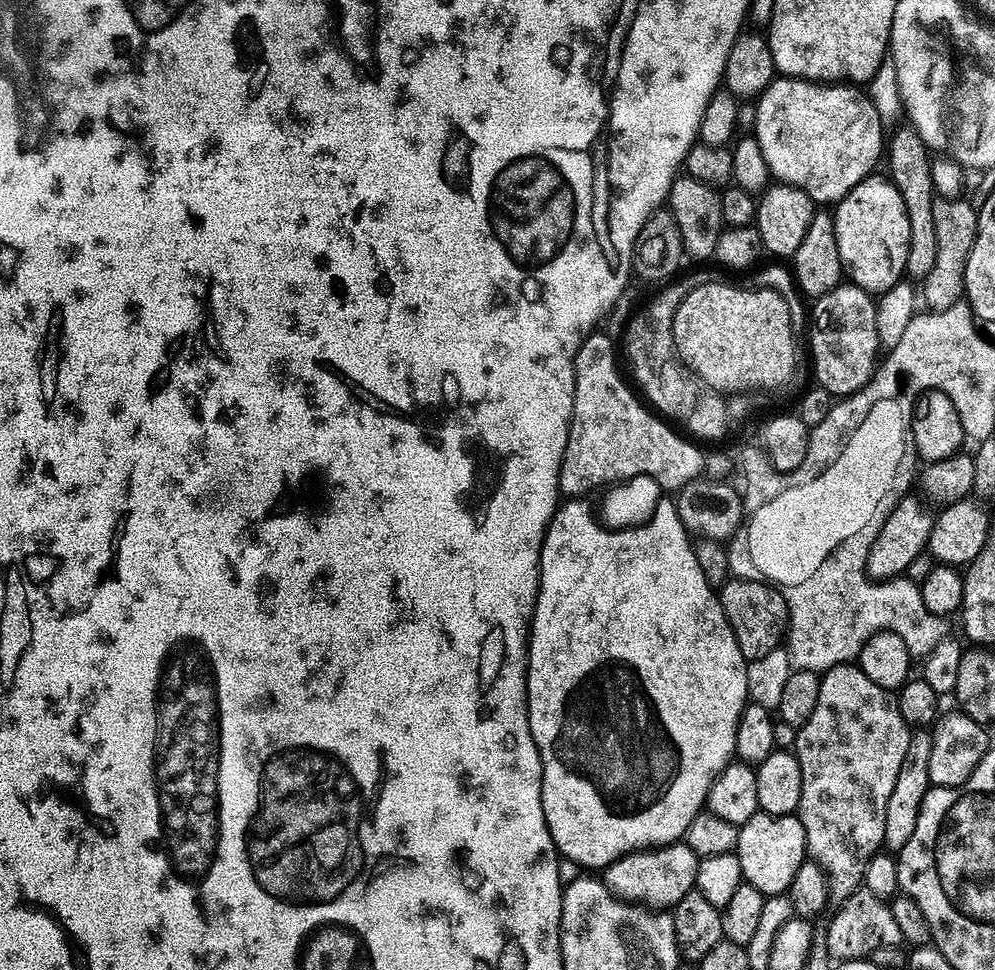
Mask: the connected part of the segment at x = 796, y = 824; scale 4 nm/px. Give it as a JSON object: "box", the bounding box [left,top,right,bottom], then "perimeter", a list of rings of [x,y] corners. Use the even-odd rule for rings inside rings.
{"box":[735,811,808,896],"perimeter":[[[759,811],[755,812],[745,824],[739,825],[739,830],[735,854],[742,866],[745,881],[754,885],[765,896],[778,896],[787,893],[788,888],[794,882],[794,874],[798,874],[798,866],[802,866],[802,862],[806,859],[808,843],[804,837],[799,815],[771,816]]]}

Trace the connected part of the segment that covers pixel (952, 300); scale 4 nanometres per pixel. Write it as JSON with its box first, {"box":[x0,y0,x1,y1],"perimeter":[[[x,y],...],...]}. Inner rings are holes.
{"box":[922,198,977,312],"perimeter":[[[937,198],[934,202],[934,235],[938,238],[938,255],[930,274],[922,281],[922,300],[933,312],[941,312],[954,306],[964,296],[964,270],[970,246],[976,237],[977,205],[965,198],[945,200]]]}

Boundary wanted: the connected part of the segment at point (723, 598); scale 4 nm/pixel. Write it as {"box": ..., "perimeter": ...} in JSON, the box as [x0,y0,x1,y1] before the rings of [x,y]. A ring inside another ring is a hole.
{"box":[719,578,788,660],"perimeter":[[[729,578],[719,585],[720,605],[738,638],[738,650],[745,660],[762,658],[785,643],[788,630],[788,604],[779,588],[759,578]]]}

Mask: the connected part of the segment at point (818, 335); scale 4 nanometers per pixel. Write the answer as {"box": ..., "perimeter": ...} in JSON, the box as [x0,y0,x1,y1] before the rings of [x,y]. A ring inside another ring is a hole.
{"box":[810,282,882,397],"perimeter":[[[841,282],[837,288],[830,290],[830,294],[815,297],[813,304],[816,305],[810,308],[810,332],[812,328],[815,383],[831,392],[833,397],[853,396],[876,375],[878,357],[882,352],[873,293],[862,290],[857,284]]]}

